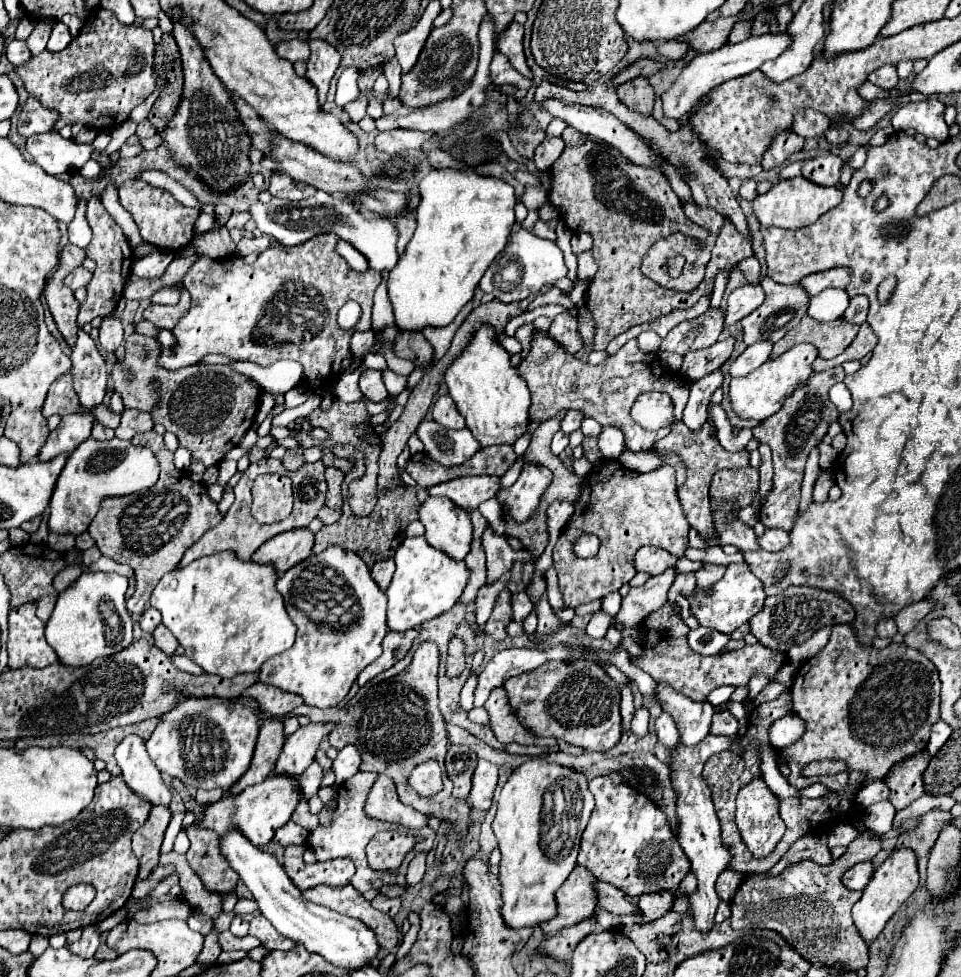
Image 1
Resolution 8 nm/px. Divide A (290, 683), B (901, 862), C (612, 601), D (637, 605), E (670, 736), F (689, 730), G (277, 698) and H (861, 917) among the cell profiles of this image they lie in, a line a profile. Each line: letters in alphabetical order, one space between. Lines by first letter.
A
B H
C
D
E
F
G

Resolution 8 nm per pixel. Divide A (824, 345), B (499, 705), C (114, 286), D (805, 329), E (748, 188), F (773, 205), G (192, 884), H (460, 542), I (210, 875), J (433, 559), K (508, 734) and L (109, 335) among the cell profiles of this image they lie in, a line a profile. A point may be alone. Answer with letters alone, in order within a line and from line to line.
A D
B K
C
E
F
G
H
I
J
L

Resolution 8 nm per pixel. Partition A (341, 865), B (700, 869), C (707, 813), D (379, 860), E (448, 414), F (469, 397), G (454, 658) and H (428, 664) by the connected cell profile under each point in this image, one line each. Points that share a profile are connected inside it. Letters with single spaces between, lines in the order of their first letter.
A
B C
D
E
F
G
H

